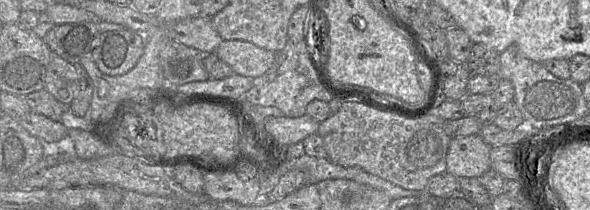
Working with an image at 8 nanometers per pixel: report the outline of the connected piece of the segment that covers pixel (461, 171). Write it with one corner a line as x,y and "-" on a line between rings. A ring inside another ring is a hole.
480,135
454,137
447,152
446,171
457,178
480,178
491,169
490,151

